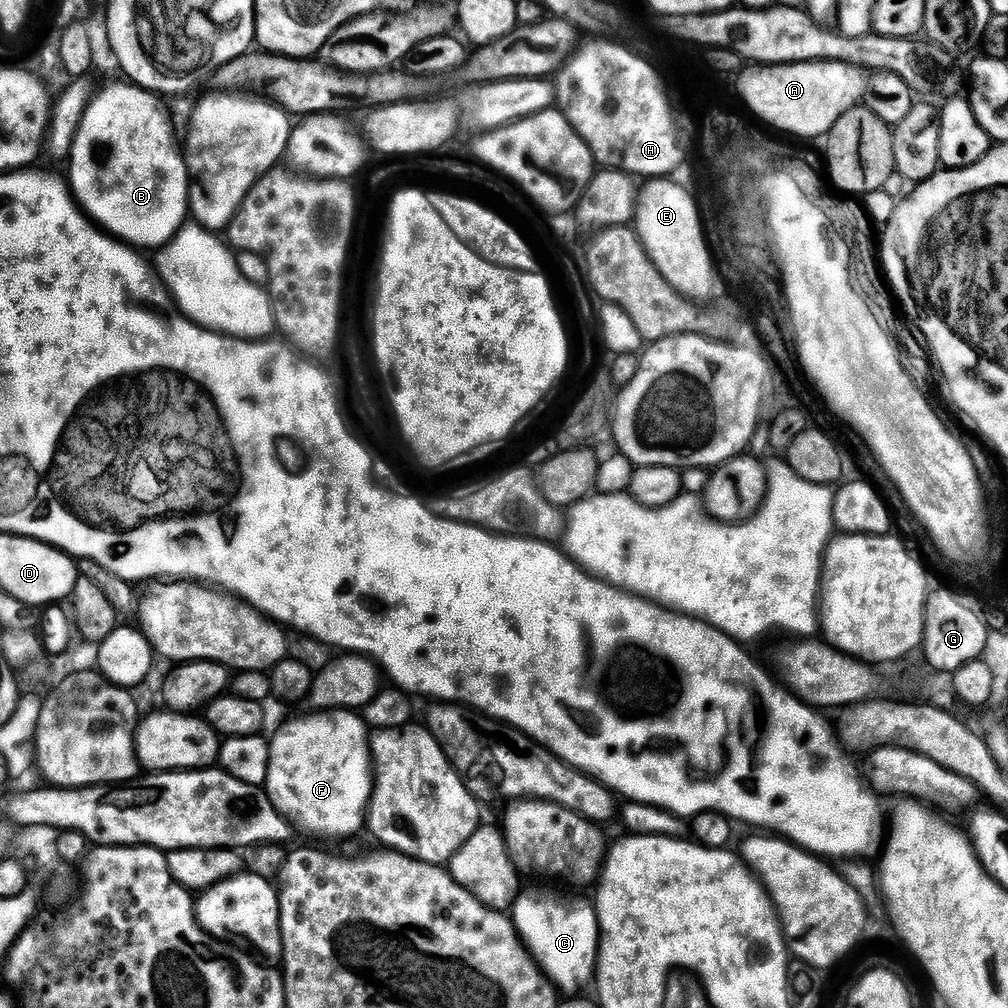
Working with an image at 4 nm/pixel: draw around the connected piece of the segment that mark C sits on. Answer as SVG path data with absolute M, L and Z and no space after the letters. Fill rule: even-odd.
M524 894L512 905L510 919L536 963L557 989L565 988L572 992L568 994L576 994L587 980L589 983L593 979L600 950L600 919L591 903L564 905Z

